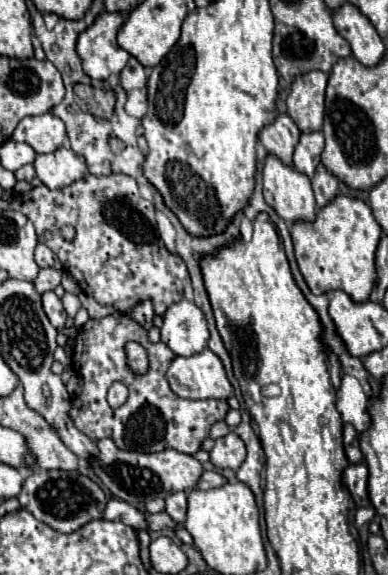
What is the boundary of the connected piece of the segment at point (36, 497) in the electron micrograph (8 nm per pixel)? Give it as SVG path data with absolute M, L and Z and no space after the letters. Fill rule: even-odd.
M34 469L32 475L24 481L18 495L20 505L30 511L38 521L50 525L60 533L74 533L94 519L102 519L102 509L106 509L106 493L90 477L80 475L78 471L46 471Z

